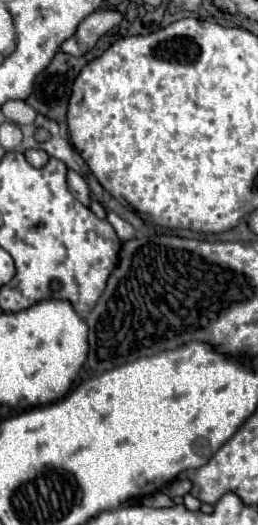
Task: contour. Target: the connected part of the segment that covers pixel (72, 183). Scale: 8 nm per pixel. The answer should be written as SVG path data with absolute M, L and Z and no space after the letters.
M68 169L68 187L70 187L70 193L72 193L80 203L84 203L84 207L90 207L92 195L90 195L88 183L84 181L84 177L80 177L80 175L74 173L72 169Z

